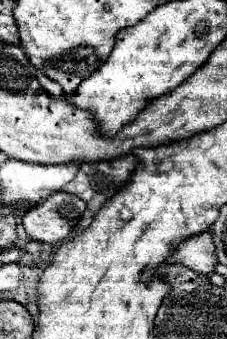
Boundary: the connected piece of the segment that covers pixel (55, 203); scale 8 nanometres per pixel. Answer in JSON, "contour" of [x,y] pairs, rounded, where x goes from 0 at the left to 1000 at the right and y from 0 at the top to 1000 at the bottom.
{"contour":[[[238,569],[203,593],[106,622],[97,664],[150,711],[247,717],[300,699],[335,670],[379,599],[308,569]]]}

